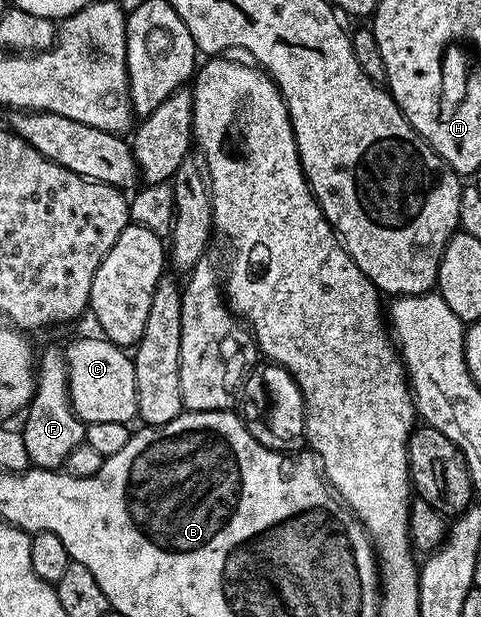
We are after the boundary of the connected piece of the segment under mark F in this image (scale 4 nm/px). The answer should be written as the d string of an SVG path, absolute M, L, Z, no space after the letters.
M49 346L39 354L39 369L35 374L33 399L24 411L25 423L19 426L23 448L27 448L30 463L38 470L60 471L67 456L75 448L85 445L85 427L81 417L73 410L69 395L69 369L65 363L65 346Z

